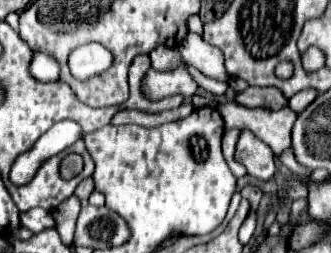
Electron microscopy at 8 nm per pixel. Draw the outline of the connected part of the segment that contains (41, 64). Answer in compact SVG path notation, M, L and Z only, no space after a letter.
M34 52L34 60L30 64L30 72L32 72L32 76L36 80L42 82L59 80L58 64L52 56L46 53Z

